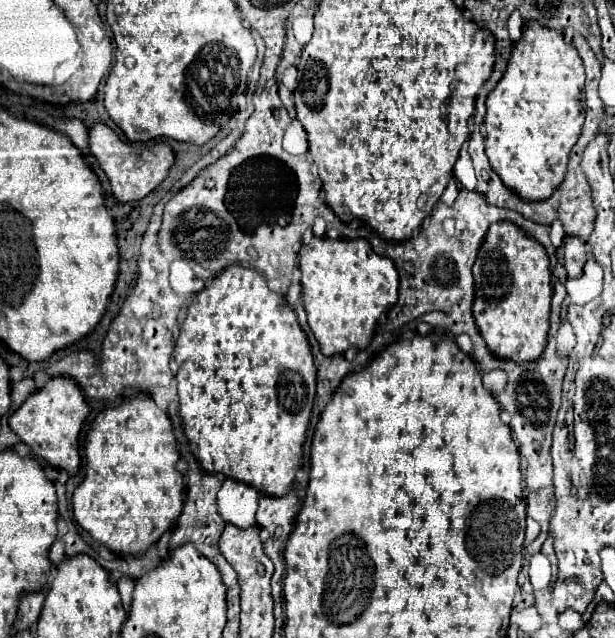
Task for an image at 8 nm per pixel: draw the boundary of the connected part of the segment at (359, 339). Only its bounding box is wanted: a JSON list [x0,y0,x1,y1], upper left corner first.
[299,237,399,355]

